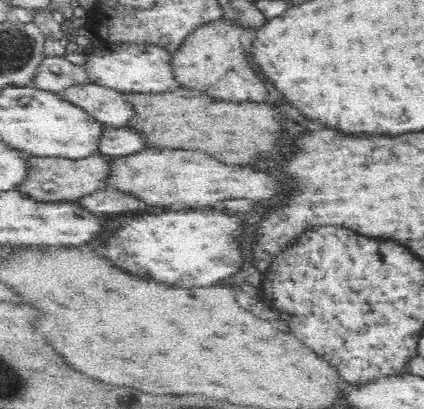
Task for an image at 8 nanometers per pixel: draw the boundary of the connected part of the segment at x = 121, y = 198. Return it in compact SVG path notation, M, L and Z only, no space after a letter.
M103 187L75 200L81 209L99 216L137 210L139 201L131 195Z

